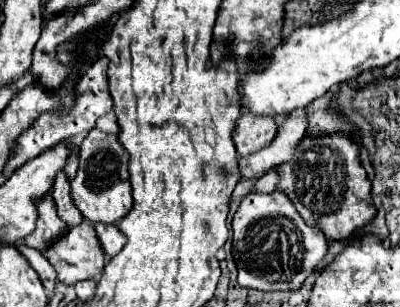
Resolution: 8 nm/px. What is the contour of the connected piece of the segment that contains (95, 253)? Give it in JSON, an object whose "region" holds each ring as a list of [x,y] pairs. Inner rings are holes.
{"region":[[[89,222],[67,228],[67,232],[49,244],[43,256],[57,270],[59,282],[73,286],[85,278],[97,278],[107,262],[105,252],[97,242],[95,228]]]}

